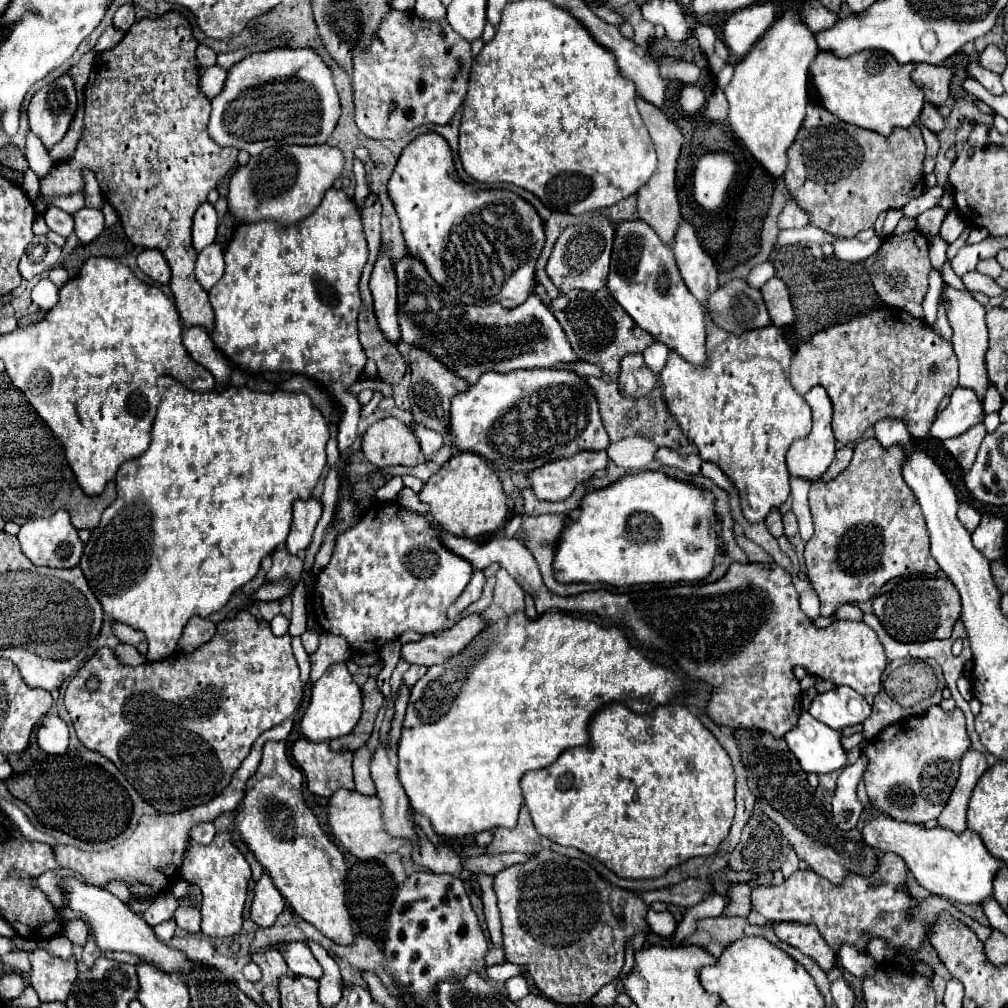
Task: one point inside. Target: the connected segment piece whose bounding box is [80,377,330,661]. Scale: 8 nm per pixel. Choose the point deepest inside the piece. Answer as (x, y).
(212, 495)

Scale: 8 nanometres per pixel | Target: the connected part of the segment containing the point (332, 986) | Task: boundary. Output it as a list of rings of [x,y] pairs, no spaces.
[[[308,941],[308,947],[312,949],[314,957],[318,957],[322,969],[324,969],[324,975],[322,979],[318,981],[320,983],[320,989],[318,989],[318,1001],[322,1007],[332,1007],[336,1001],[340,1001],[342,997],[342,989],[344,989],[344,981],[342,981],[342,975],[340,975],[340,969],[336,965],[336,961],[328,955],[328,951],[324,947],[320,947],[318,943],[314,941]]]

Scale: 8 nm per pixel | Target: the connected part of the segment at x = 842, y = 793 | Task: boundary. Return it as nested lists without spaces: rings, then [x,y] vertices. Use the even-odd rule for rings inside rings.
[[[860,751],[858,761],[852,767],[846,767],[838,777],[836,793],[832,797],[832,817],[844,831],[854,829],[862,813],[862,805],[856,797],[856,785],[864,777],[864,771],[866,771],[866,753]]]

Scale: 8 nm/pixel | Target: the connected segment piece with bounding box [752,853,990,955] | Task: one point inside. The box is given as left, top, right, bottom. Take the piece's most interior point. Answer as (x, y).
(861, 907)

